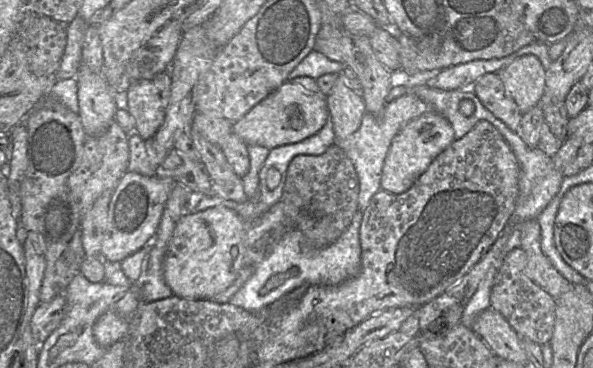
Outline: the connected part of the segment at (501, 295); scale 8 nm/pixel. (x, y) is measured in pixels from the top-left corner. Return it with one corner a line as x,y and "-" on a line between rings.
520,247
506,255
491,289
491,307
503,315
521,338
543,345
549,343
553,335
556,301
529,278
526,266
527,255

